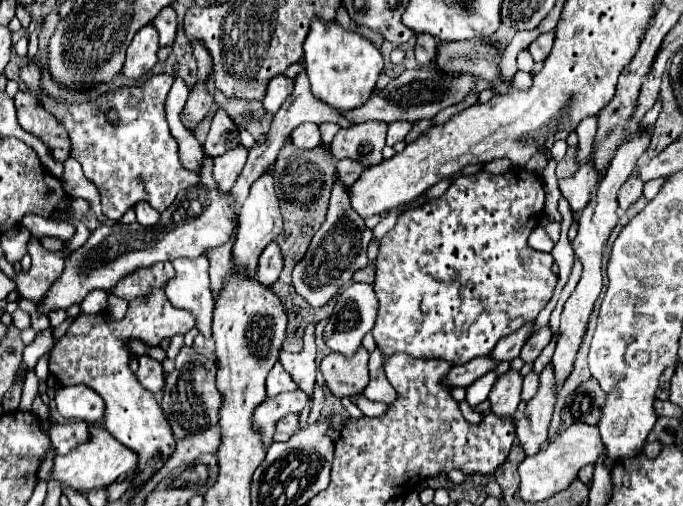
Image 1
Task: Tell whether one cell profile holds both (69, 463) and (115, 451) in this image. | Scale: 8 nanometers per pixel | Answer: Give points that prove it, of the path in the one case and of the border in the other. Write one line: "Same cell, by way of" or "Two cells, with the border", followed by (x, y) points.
Same cell, by way of (92, 458)

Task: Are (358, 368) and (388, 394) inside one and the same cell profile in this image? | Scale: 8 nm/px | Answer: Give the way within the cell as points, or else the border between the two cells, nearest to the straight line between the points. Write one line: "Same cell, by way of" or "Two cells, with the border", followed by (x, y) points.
Two cells, with the border (362, 394), (362, 392), (366, 389), (366, 386), (369, 384), (369, 355)

